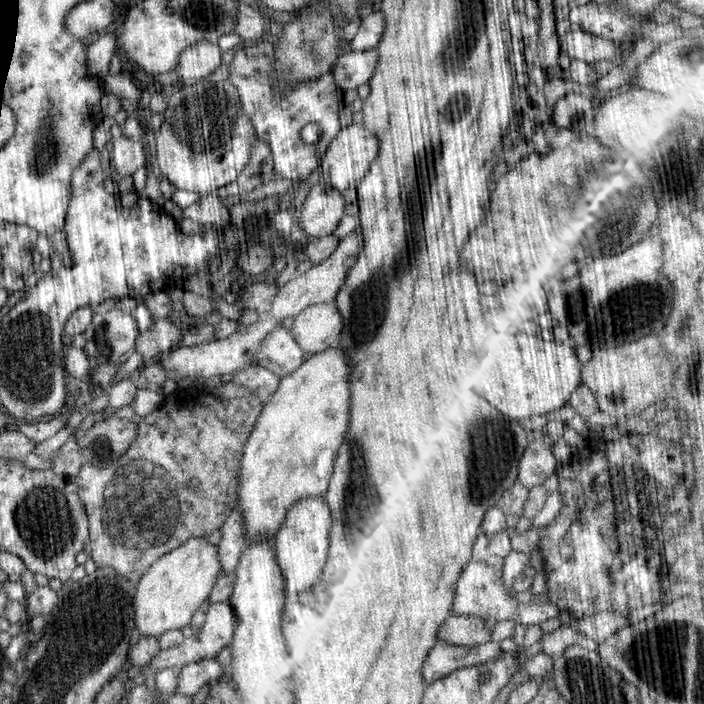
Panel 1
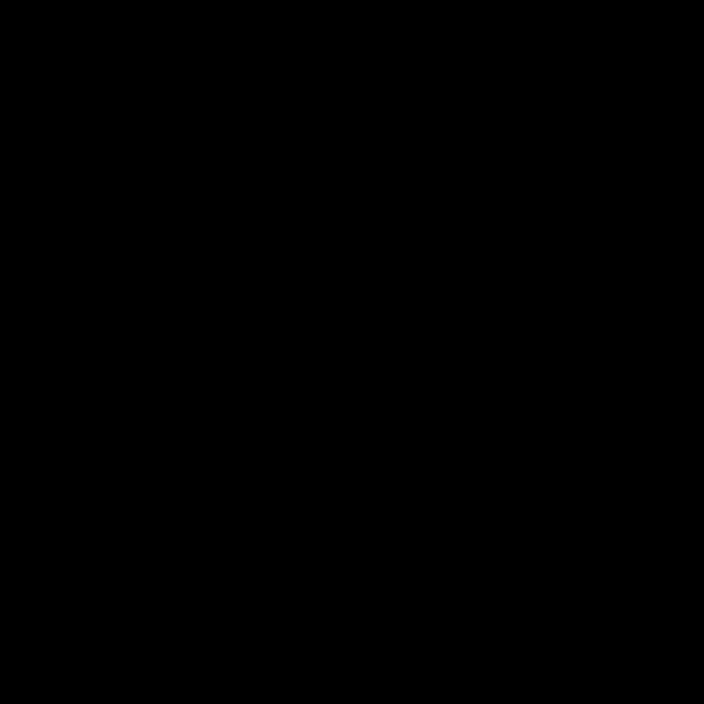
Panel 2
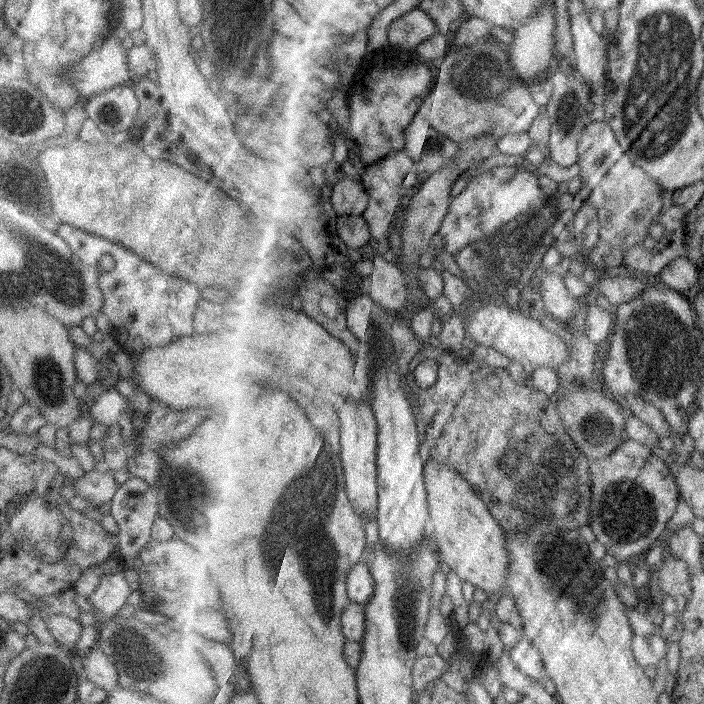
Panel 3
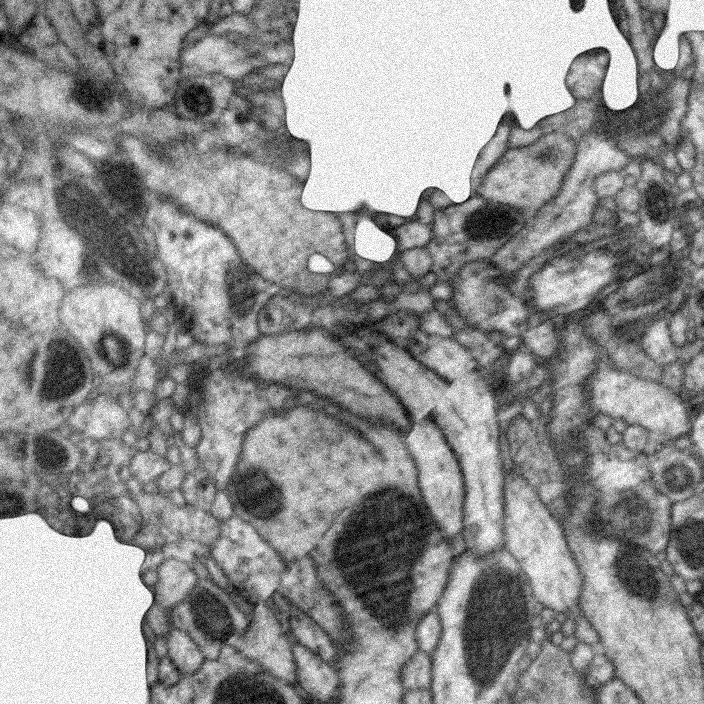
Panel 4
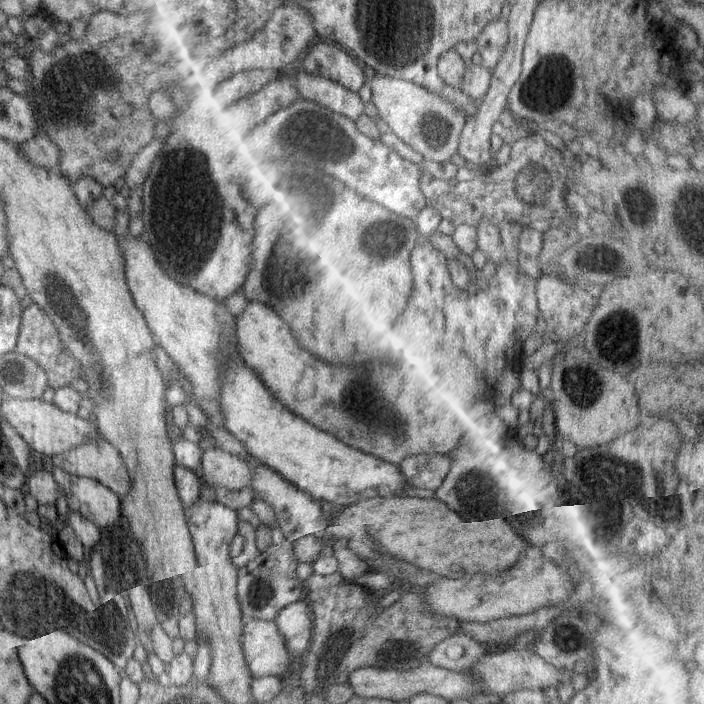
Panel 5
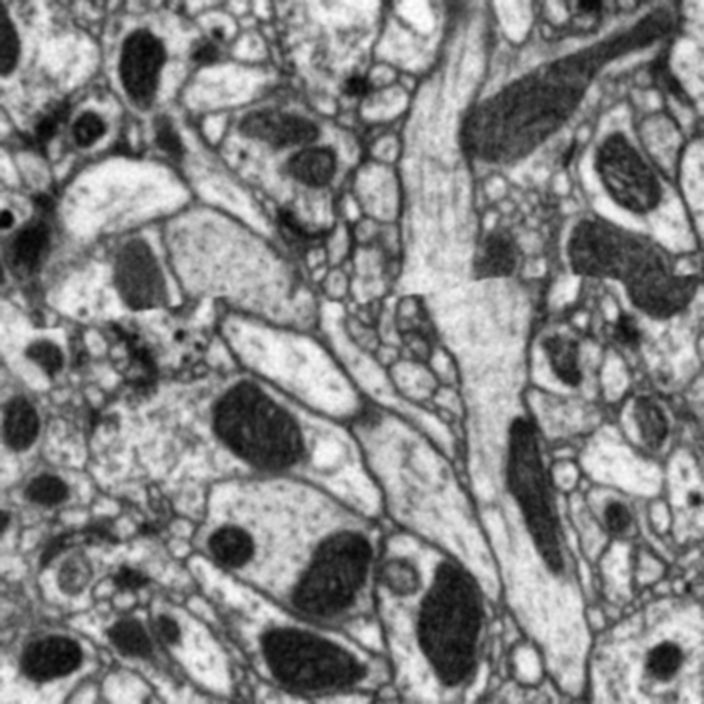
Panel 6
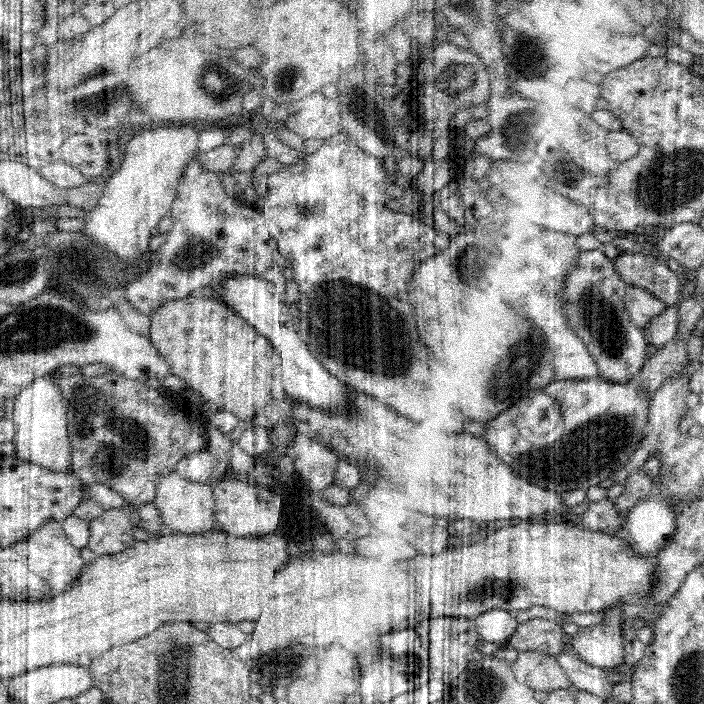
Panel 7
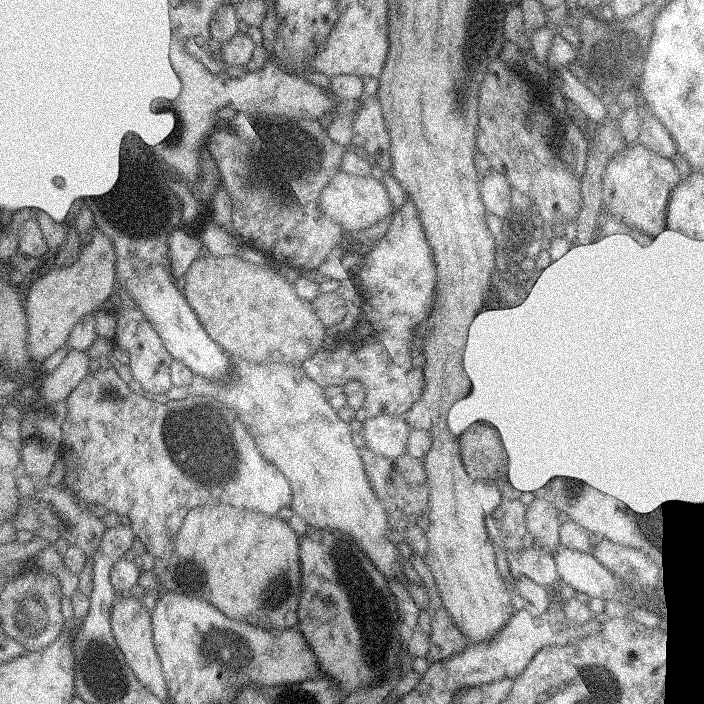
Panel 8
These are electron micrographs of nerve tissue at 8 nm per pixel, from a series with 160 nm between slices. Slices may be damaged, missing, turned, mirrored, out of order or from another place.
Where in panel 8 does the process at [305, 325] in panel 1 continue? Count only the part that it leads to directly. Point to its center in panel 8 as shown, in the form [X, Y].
[389, 435]

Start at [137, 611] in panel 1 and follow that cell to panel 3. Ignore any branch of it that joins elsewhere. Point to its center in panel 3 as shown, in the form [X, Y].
[469, 540]

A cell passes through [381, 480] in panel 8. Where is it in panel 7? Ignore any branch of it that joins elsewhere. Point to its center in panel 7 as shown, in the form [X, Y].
[430, 538]

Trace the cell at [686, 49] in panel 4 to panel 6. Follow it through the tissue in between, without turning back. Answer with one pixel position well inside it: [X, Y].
[555, 6]

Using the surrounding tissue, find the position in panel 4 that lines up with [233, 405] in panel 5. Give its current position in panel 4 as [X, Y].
[476, 412]

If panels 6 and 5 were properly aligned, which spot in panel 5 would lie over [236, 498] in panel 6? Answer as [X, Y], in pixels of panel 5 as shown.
[374, 290]

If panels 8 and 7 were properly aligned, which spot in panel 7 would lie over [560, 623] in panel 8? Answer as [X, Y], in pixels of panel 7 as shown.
[632, 670]

